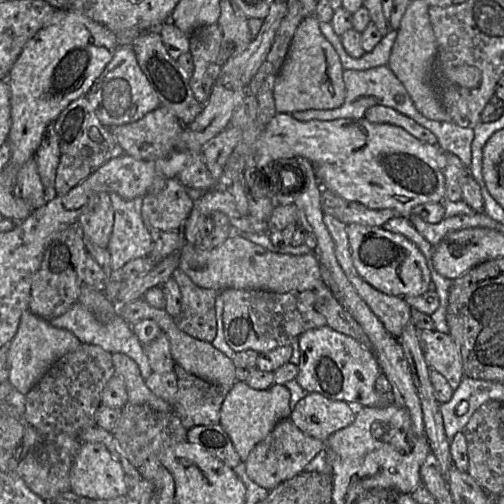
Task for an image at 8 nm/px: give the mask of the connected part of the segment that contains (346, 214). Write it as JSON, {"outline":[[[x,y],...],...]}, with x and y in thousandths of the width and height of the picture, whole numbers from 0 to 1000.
{"outline":[[[645,373],[637,383],[637,411],[645,425],[665,431],[687,446],[758,450],[774,435],[796,429],[784,415],[734,415],[710,401],[688,399]]]}

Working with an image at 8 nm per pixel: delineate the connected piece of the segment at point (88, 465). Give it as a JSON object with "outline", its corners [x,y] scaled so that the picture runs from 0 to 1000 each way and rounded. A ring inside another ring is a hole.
{"outline":[[[163,877],[139,933],[139,972],[177,990],[250,982],[250,938],[202,879]]]}

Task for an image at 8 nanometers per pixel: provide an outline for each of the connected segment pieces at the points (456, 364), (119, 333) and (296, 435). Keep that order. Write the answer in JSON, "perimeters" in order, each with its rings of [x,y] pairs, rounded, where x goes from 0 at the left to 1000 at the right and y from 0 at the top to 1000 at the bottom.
{"perimeters":[[[[831,657],[841,712],[853,732],[877,742],[903,774],[921,748],[913,696],[889,661]]],[[[153,599],[127,623],[101,635],[99,643],[107,649],[141,657],[165,683],[187,683],[218,700],[252,704],[274,722],[286,752],[304,740],[288,696],[288,687],[280,683],[264,659],[260,645],[234,625],[226,625],[214,637],[206,639],[196,635],[175,611]]],[[[565,829],[498,893],[484,915],[488,937],[508,960],[536,974],[603,935],[607,923],[643,891],[647,877],[607,863],[575,829]]]]}

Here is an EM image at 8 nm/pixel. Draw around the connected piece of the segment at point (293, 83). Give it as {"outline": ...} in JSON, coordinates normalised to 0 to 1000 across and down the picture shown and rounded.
{"outline":[[[623,30],[605,34],[585,62],[544,169],[550,224],[677,212],[687,192],[681,143],[673,109],[635,60],[635,42]]]}

